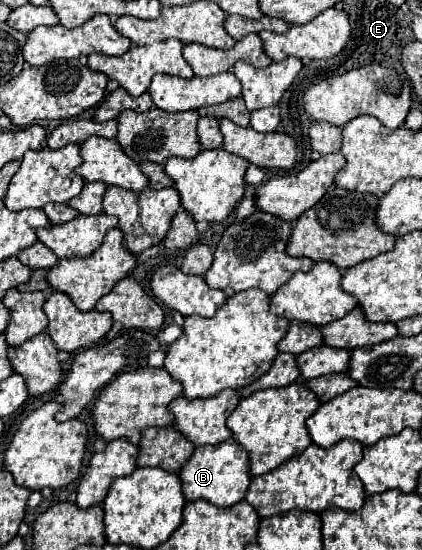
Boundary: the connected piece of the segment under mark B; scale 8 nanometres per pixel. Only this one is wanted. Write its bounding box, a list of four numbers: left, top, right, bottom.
[178,440,250,508]

